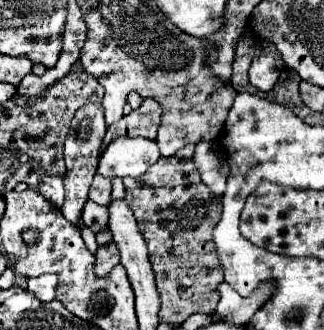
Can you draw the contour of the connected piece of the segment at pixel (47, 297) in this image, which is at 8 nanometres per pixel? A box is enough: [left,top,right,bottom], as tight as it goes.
[28,275,56,301]

